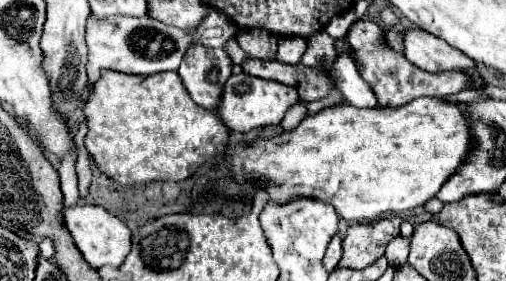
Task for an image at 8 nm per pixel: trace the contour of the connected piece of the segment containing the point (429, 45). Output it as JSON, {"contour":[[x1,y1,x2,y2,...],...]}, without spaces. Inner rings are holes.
{"contour":[[420,29,404,31,404,55,410,63,430,73,446,73,446,71,464,71,470,77,472,89,484,89,484,79,476,71,476,63,468,59,462,51,450,47,442,39,428,35]]}

